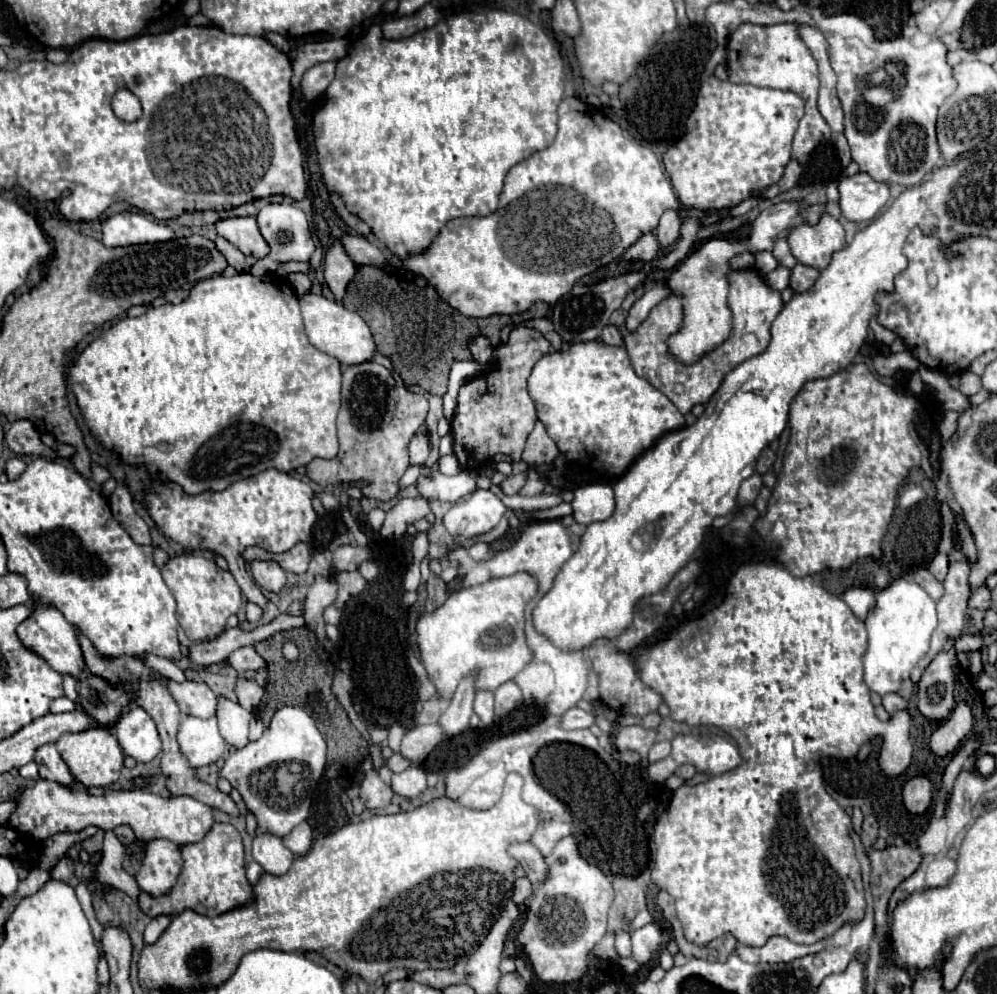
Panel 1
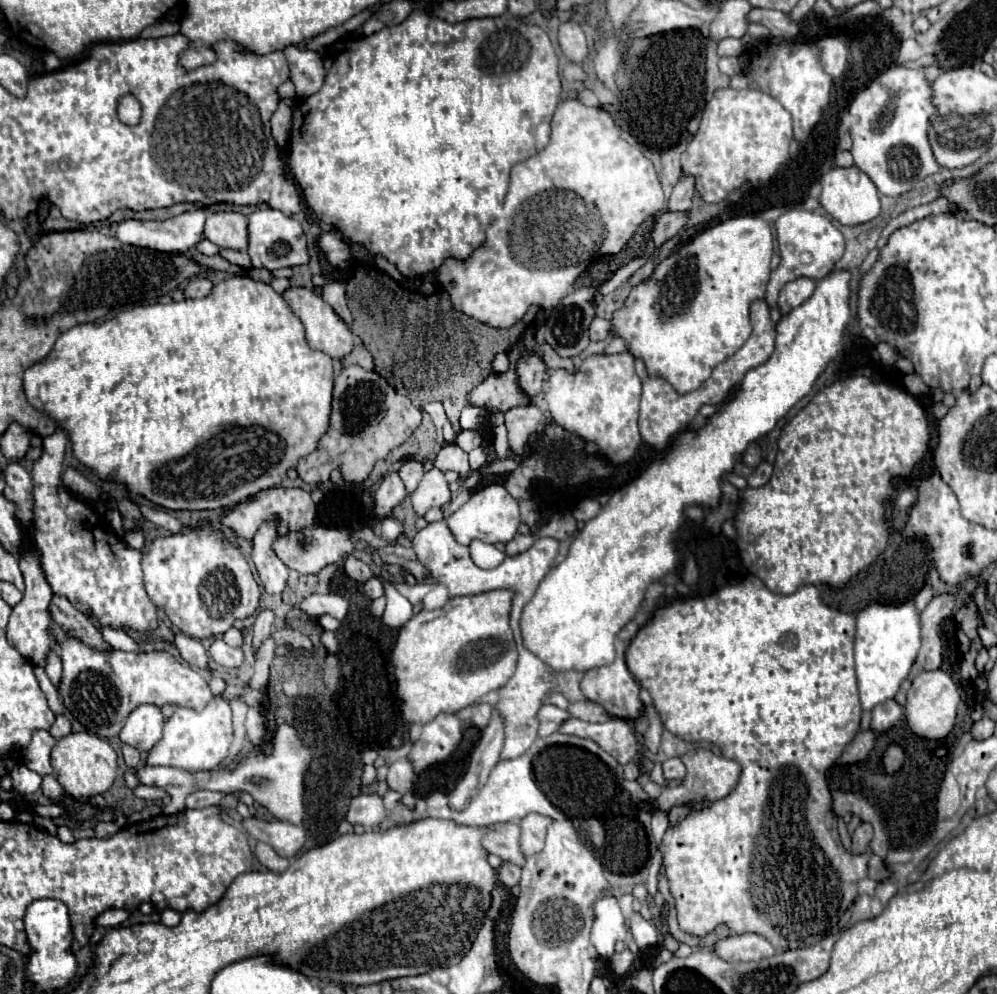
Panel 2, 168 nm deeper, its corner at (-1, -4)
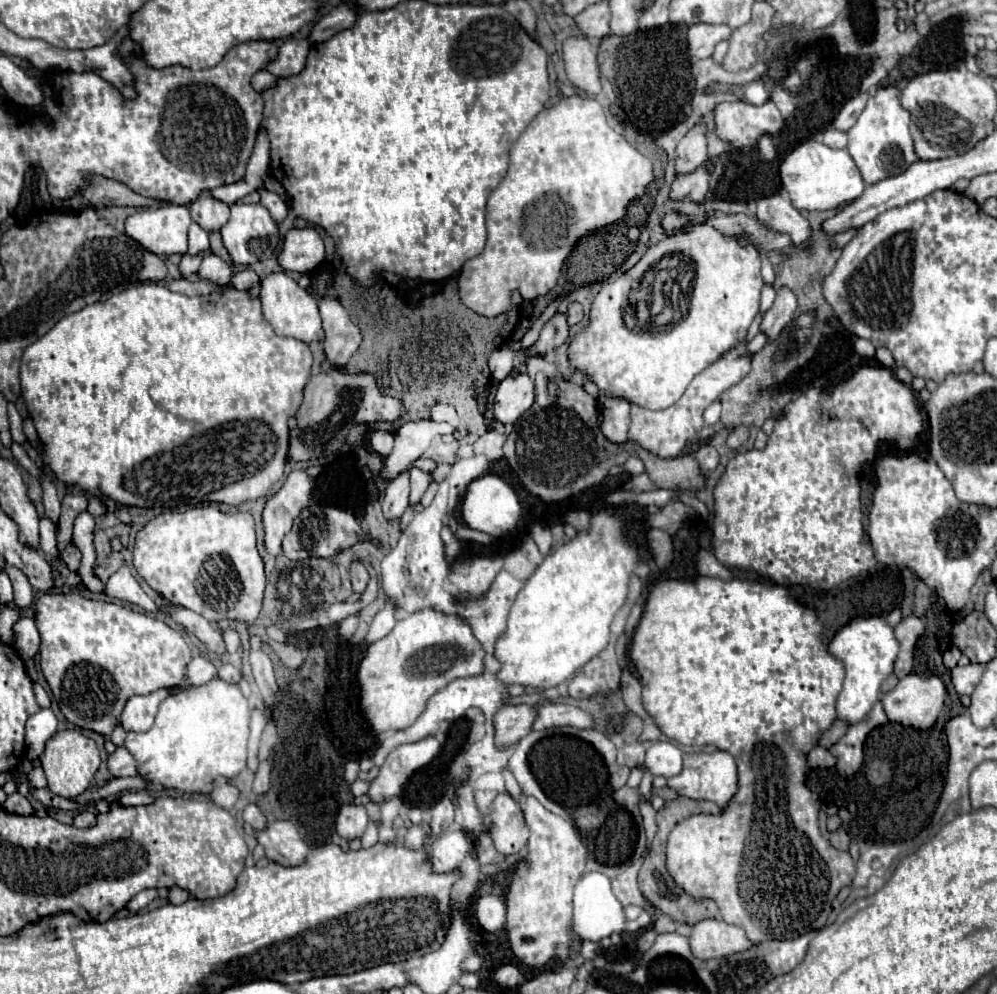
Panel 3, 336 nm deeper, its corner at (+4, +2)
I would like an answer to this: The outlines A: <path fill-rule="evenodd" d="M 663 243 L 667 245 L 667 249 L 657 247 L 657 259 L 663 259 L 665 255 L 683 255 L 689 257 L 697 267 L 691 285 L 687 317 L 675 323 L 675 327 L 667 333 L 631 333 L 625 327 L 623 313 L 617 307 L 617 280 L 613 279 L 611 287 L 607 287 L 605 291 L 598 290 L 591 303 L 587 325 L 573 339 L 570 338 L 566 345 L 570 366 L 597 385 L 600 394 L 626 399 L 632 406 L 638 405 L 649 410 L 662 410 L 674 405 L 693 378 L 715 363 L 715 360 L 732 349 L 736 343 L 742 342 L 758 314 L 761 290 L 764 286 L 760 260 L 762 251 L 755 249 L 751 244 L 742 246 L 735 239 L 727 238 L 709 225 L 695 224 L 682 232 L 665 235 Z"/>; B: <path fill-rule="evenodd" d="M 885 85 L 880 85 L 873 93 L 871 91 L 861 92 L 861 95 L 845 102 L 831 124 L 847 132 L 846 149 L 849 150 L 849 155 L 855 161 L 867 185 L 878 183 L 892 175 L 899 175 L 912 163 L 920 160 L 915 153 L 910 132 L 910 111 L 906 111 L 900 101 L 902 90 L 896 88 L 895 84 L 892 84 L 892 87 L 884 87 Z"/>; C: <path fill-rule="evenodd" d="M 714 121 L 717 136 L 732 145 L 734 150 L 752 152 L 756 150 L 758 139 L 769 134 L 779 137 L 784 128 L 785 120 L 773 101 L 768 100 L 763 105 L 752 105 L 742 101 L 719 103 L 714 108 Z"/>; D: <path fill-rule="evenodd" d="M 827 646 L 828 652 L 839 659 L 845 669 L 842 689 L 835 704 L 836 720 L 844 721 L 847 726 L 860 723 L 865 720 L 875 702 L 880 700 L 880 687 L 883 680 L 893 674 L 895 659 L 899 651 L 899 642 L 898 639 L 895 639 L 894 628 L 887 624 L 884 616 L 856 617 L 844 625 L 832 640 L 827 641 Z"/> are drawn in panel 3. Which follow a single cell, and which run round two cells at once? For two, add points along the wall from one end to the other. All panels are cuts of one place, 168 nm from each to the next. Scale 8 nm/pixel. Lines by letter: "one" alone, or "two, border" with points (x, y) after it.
A: one
B: two, border (871, 93), (862, 111), (848, 131)
C: one
D: one

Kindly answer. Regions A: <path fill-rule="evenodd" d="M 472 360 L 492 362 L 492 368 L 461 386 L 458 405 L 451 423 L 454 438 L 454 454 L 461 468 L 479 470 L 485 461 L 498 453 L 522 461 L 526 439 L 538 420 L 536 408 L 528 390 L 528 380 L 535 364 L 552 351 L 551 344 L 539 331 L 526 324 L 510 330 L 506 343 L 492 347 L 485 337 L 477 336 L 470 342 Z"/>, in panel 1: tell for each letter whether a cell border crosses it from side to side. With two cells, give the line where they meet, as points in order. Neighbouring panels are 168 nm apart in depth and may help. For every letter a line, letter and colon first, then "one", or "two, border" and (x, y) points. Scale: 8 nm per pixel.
A: one

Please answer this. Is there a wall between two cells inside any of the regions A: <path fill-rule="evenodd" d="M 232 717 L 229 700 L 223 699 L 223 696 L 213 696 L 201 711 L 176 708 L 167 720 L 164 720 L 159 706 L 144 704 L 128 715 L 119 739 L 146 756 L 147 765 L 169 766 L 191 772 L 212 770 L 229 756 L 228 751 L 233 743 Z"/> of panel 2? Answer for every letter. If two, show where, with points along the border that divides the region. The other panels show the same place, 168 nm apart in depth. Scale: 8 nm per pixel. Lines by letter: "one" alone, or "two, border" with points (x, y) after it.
A: two, border (165, 720), (162, 725), (162, 735), (145, 755)

